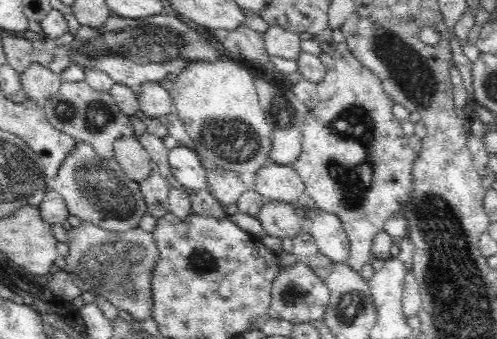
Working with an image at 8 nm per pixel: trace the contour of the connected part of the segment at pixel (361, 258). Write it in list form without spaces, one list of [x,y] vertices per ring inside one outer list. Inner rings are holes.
[[[346,42],[332,44],[330,50],[335,67],[317,83],[317,107],[311,108],[305,118],[302,152],[292,166],[305,182],[306,195],[311,197],[313,205],[322,212],[337,215],[343,223],[350,242],[346,263],[353,272],[362,274],[362,270],[373,261],[371,250],[375,235],[384,229],[387,220],[395,213],[402,213],[403,207],[409,203],[418,154],[407,142],[402,122],[392,110],[394,101],[386,94],[382,81],[351,53]]]

